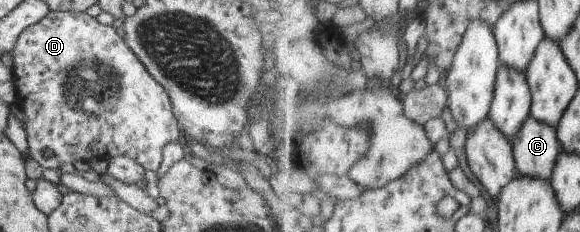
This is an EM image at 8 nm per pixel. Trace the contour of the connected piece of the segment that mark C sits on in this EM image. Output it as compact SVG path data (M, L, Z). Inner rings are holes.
M530 115L520 133L512 139L519 174L551 181L561 154L557 131L557 127Z

